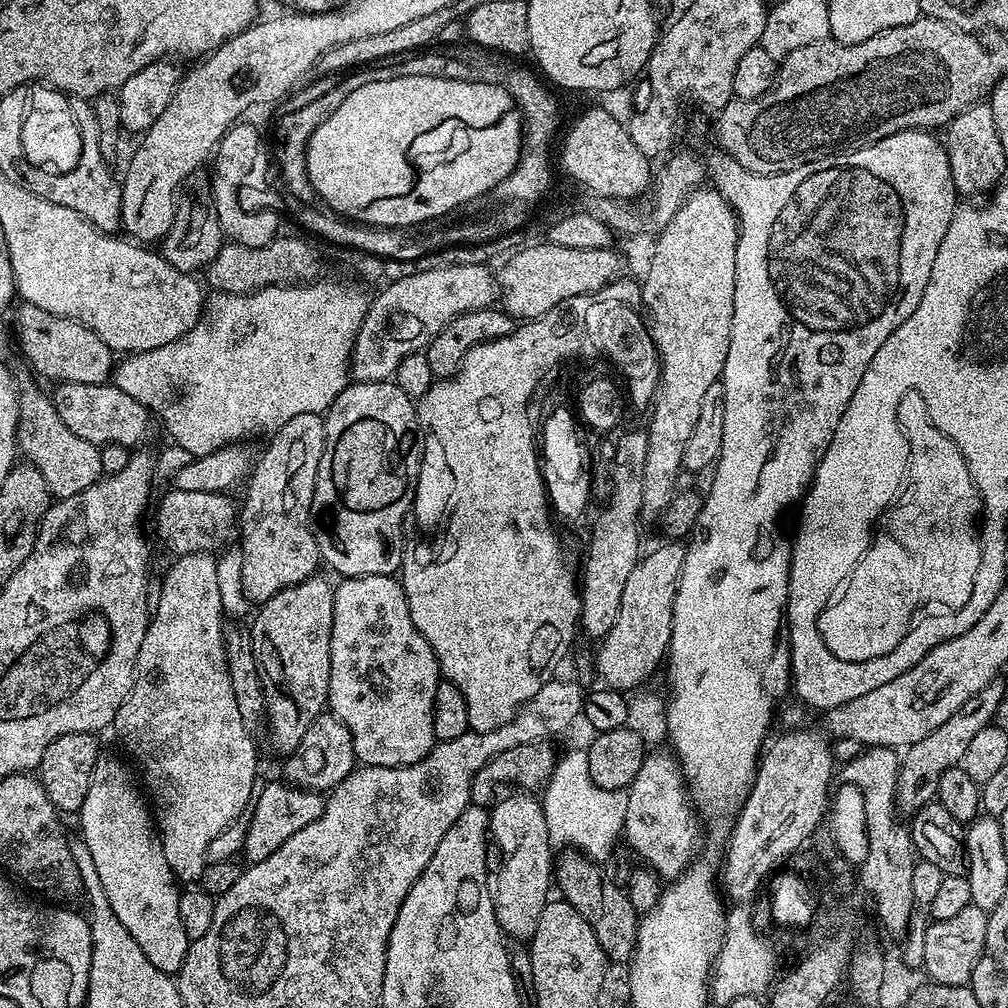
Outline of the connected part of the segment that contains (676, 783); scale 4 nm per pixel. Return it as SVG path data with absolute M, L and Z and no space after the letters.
M652 749L645 753L644 760L642 762L641 769L638 770L636 775L634 776L634 782L629 784L627 788L627 802L626 802L626 813L625 813L625 821L623 822L623 833L622 838L625 839L627 844L630 846L631 850L636 852L644 861L648 862L647 867L652 869L657 875L661 877L666 876L668 880L676 879L684 872L685 869L692 864L692 861L699 855L700 848L700 840L702 844L702 839L704 836L704 830L702 827L701 819L697 814L695 807L693 806L691 799L687 793L687 784L684 783L683 772L680 769L680 764L675 755L669 750L654 750Z

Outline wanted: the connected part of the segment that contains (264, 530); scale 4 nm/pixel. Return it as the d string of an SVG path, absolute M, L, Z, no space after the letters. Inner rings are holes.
M297 414L271 433L272 441L268 449L255 461L247 477L248 493L244 496L244 505L238 508L238 557L242 560L242 586L249 601L263 602L278 594L283 588L294 586L317 575L321 567L320 551L312 533L310 509L314 498L314 486L318 474L318 462L322 462L322 450L326 442L324 416L314 414Z

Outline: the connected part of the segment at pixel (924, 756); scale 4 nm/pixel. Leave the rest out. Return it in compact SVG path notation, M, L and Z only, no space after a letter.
M997 678L987 684L962 710L956 714L950 714L938 730L930 730L926 738L918 743L911 744L900 756L900 769L898 770L898 782L896 783L896 806L901 813L915 814L922 806L933 803L937 799L940 790L940 779L946 770L957 767L963 761L970 741L978 730L989 727L993 723L998 710L998 702L1006 699L1003 679Z

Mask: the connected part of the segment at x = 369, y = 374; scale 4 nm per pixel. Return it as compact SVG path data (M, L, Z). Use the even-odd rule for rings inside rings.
M488 264L442 266L434 270L412 270L371 297L368 313L352 347L350 376L356 382L392 380L398 362L406 354L424 352L432 339L454 318L489 307L498 296L498 280Z

